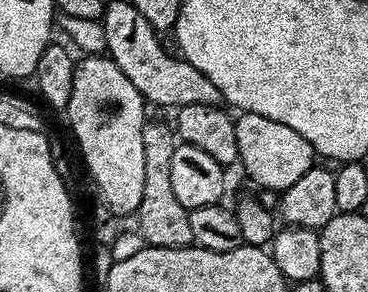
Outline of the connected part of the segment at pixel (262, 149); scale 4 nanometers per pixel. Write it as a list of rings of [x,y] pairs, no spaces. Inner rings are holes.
[[[242,112],[234,118],[234,128],[238,162],[262,190],[281,192],[292,188],[292,184],[316,164],[312,144],[308,144],[300,132],[292,132],[288,124],[280,124],[280,120],[268,120],[268,116],[256,116],[256,112]]]

